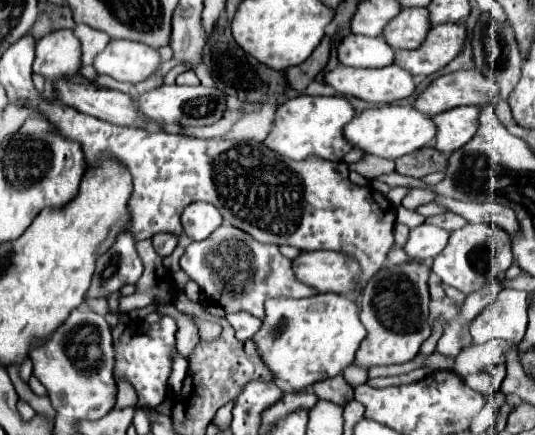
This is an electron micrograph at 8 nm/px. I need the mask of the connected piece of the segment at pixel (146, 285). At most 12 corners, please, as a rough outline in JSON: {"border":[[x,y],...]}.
{"border":[[152,241],[136,249],[144,273],[138,291],[120,297],[118,311],[130,313],[172,299],[170,275]]}

